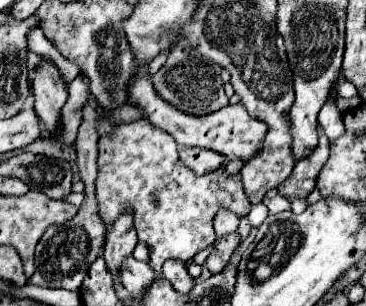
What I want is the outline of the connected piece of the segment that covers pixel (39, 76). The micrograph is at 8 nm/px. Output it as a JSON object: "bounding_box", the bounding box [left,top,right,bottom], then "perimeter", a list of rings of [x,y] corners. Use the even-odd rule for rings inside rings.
{"bounding_box":[30,58,68,134],"perimeter":[[[44,58],[38,64],[34,78],[30,78],[30,90],[36,98],[34,112],[46,124],[48,132],[54,134],[54,130],[58,128],[60,106],[64,106],[64,102],[68,100],[68,90],[56,64],[50,58]]]}

